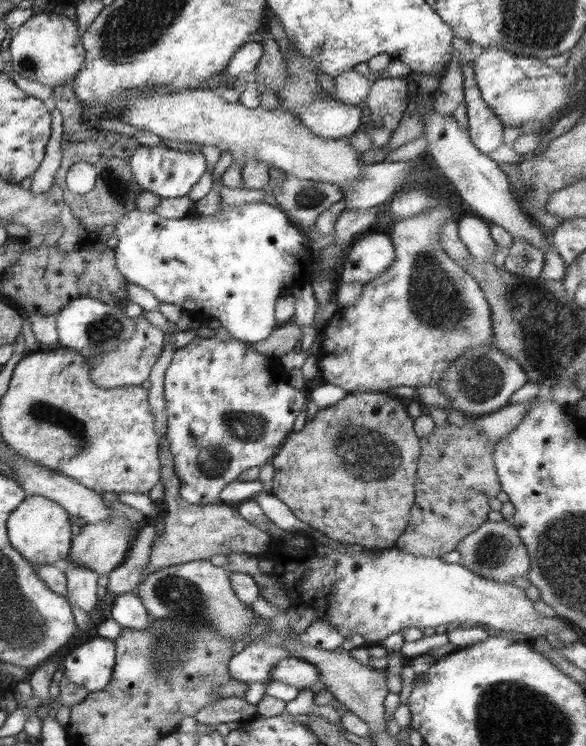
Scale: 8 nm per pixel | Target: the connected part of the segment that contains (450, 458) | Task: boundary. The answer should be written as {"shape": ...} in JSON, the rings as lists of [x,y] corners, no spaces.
{"shape":[[[467,416],[462,427],[454,424],[436,427],[432,433],[419,438],[421,456],[416,472],[415,501],[406,529],[398,538],[395,546],[414,556],[442,557],[446,552],[456,550],[461,539],[475,532],[488,519],[491,512],[490,500],[501,492],[499,477],[494,467],[495,447],[498,440],[490,441],[488,433],[472,425],[470,419],[479,416]]]}

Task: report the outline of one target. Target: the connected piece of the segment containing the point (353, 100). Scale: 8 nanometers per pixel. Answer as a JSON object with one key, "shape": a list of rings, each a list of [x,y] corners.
{"shape":[[[349,70],[334,77],[334,90],[338,101],[357,106],[370,94],[372,79]]]}

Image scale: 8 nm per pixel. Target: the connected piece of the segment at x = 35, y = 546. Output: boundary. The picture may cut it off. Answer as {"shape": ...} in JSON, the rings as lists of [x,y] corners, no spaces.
{"shape":[[[28,495],[8,518],[8,539],[10,539],[12,547],[20,552],[24,559],[34,565],[63,563],[68,559],[72,546],[71,540],[73,536],[70,518],[71,515],[57,502],[42,496]]]}

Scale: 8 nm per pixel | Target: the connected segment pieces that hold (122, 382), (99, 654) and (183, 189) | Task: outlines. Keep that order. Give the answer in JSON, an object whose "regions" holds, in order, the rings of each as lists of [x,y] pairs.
{"regions":[[[[139,315],[135,320],[135,333],[130,339],[122,341],[116,349],[102,351],[100,362],[96,365],[90,364],[90,380],[96,386],[106,390],[125,386],[142,386],[142,383],[149,378],[152,367],[162,354],[166,337],[164,337],[164,331],[148,322],[144,315]]],[[[104,637],[91,638],[64,658],[62,674],[91,693],[110,684],[114,665],[115,641]]],[[[142,146],[132,149],[128,157],[128,166],[140,188],[144,191],[154,192],[160,198],[182,198],[186,196],[192,186],[200,180],[206,170],[206,158],[201,151],[184,152],[171,149],[167,146]]]]}

